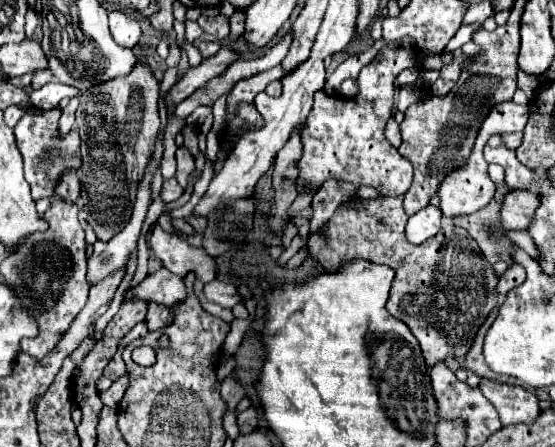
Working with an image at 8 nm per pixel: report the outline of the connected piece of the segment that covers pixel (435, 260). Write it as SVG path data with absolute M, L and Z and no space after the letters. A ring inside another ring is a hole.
M382 196L378 200L364 200L358 210L338 208L318 232L308 236L306 246L320 266L330 272L340 266L340 260L348 258L384 260L396 272L388 312L406 322L418 338L426 364L434 366L448 356L462 362L476 330L500 302L500 294L496 292L498 276L466 230L460 228L460 238L448 238L444 232L438 232L436 238L414 246L406 240L404 228L406 212L402 208L402 196ZM438 274L442 274L442 282Z

